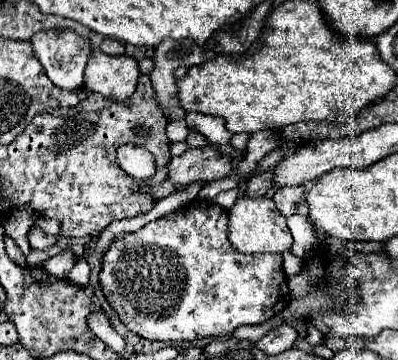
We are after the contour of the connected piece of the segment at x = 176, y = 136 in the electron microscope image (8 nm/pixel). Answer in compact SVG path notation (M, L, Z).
M179 118L167 124L167 138L171 142L183 142L187 136L189 136L189 128L185 124L185 118Z

